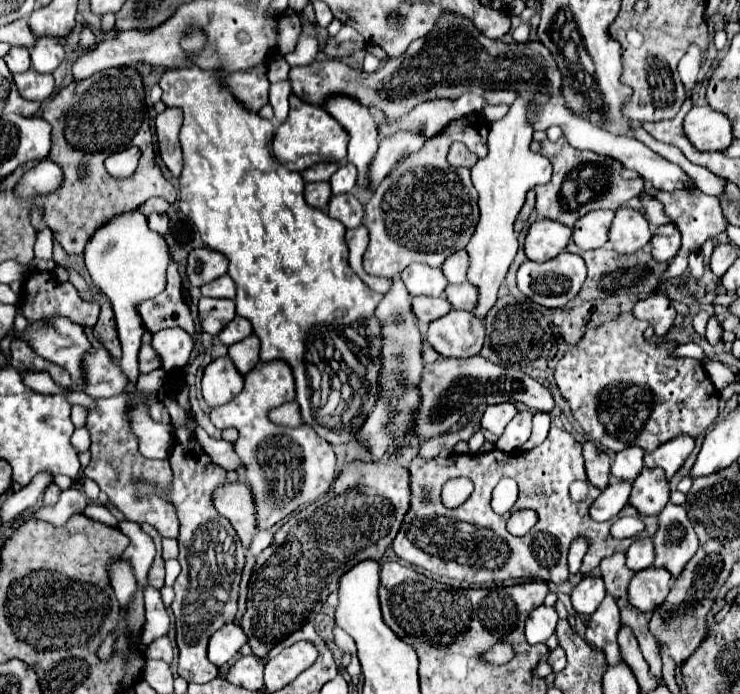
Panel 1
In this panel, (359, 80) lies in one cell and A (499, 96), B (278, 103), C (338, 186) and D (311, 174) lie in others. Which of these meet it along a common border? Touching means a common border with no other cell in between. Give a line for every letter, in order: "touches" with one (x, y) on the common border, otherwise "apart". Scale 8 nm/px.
A: touches (500, 89)
B: touches (291, 85)
C: apart
D: apart

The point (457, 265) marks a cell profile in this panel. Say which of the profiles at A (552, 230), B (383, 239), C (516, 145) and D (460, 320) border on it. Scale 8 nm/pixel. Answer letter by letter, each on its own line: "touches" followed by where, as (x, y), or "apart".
A: apart
B: touches (450, 255)
C: touches (468, 264)
D: apart

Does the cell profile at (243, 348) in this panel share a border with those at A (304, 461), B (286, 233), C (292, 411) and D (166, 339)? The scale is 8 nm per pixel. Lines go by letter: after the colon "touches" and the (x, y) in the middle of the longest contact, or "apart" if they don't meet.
A: touches (252, 369)
B: touches (259, 343)
C: apart
D: apart

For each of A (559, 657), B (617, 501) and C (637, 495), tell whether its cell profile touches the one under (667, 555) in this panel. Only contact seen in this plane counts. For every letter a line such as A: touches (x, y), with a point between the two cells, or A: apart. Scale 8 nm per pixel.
A: apart
B: apart
C: touches (663, 508)

